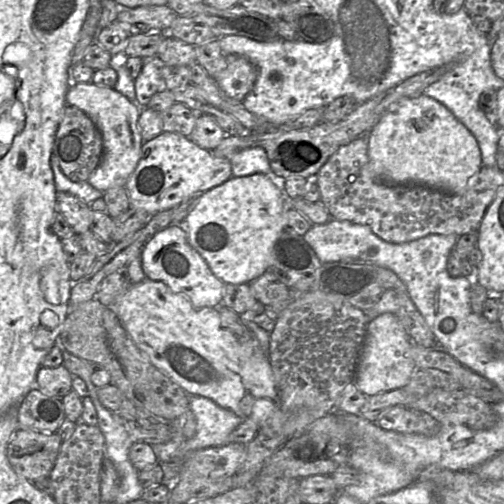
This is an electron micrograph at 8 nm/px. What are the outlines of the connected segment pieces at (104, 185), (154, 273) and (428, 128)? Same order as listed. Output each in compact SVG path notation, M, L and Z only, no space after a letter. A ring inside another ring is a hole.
M93 82L71 83L66 93L66 103L85 112L102 134L103 156L87 180L89 184L103 192L113 187L125 187L139 162L144 143L138 126L140 107L114 88L98 86Z
M177 225L157 232L140 255L147 279L165 283L174 293L184 294L197 308L218 308L223 304L225 284L217 278L202 256L190 245L186 231Z
M424 94L404 99L385 112L367 134L367 144L371 172L389 184L417 184L457 194L464 192L483 166L473 134L443 104Z

